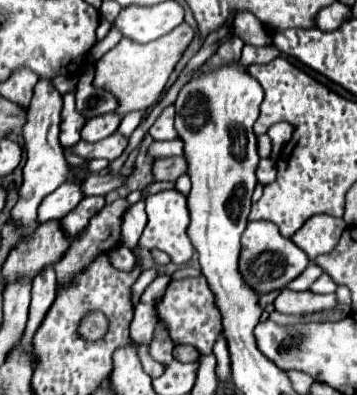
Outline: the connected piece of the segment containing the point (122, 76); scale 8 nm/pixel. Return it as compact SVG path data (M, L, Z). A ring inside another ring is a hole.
M181 23L169 35L163 35L161 39L155 39L153 43L145 43L145 45L123 37L111 51L107 51L97 61L93 85L99 89L111 91L117 97L119 115L127 115L129 111L135 111L135 109L145 111L153 103L157 103L157 99L165 91L167 81L169 81L177 61L183 57L185 49L193 41L193 35L195 35L193 27L189 27L187 23Z

